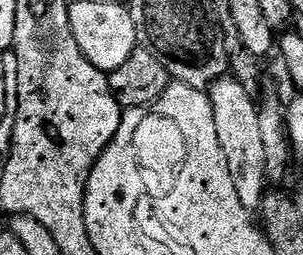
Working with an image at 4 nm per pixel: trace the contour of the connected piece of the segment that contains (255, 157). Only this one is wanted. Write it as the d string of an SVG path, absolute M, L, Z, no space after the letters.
M225 77L212 84L210 98L214 109L214 129L218 129L218 145L222 153L226 153L226 165L230 165L230 177L234 177L238 197L248 212L259 212L269 180L257 100L252 100L255 98L234 77Z

